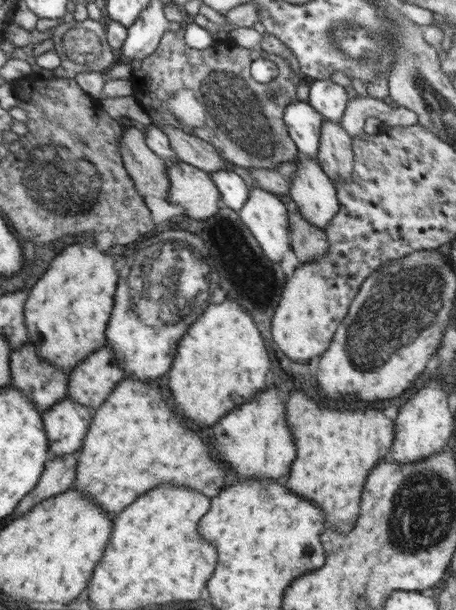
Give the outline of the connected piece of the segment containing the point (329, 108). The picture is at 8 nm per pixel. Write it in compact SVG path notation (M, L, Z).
M312 80L307 101L324 119L340 124L349 100L347 96L345 87L331 80Z

